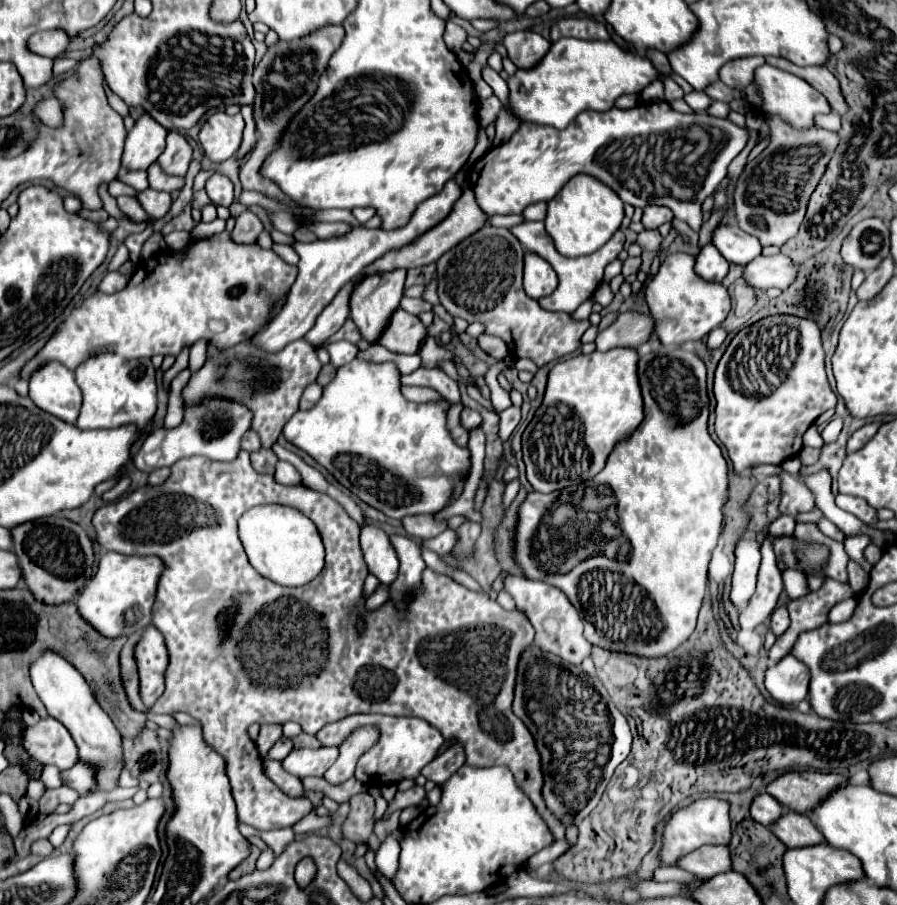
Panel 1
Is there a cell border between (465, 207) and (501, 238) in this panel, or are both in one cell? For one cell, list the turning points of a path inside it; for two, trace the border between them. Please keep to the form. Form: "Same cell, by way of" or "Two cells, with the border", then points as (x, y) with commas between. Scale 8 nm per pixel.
Two cells, with the border (435, 264), (439, 257), (444, 255), (449, 249), (452, 249), (461, 241), (467, 239), (467, 237), (488, 225)

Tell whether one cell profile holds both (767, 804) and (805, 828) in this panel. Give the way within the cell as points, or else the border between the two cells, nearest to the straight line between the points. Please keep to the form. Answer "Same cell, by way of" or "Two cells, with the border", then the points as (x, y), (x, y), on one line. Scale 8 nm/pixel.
Two cells, with the border (770, 827), (773, 823), (775, 823), (777, 819), (780, 819), (780, 816), (783, 815), (783, 813), (786, 810)

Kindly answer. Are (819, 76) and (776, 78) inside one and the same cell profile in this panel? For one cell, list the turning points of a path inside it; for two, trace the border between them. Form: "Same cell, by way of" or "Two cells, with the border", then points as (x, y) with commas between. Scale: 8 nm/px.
Two cells, with the border (766, 62), (769, 65), (783, 69), (783, 71), (799, 76), (801, 79), (805, 79), (809, 85), (812, 85), (828, 99), (832, 110)

